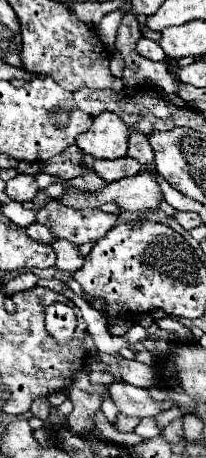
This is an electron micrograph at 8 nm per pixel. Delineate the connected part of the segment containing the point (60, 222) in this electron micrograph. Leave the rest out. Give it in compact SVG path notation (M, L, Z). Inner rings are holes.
M56 199L48 201L48 205L38 211L38 223L46 225L48 229L52 229L58 239L66 239L76 243L76 245L82 245L82 243L88 243L88 241L96 243L98 239L102 239L114 227L116 219L118 219L118 213L106 213L99 208L90 207L75 209L64 206L60 201L56 201Z

